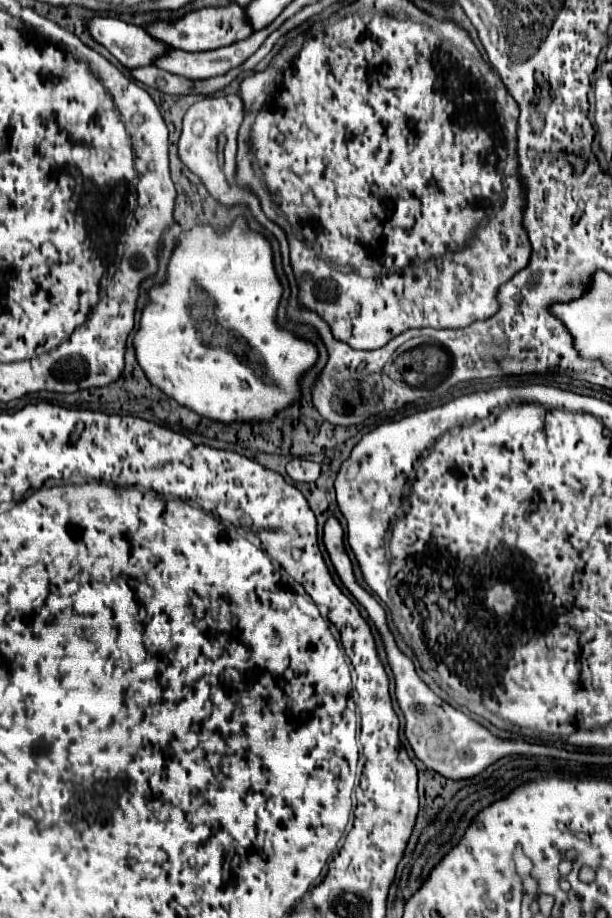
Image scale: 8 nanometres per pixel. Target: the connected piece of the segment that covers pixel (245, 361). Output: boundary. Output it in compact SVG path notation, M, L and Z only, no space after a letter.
M246 217L234 219L230 229L224 229L224 231L218 231L212 225L196 223L194 227L190 227L190 229L180 233L180 237L176 241L176 247L172 251L172 257L168 261L168 267L166 267L166 281L148 289L150 303L146 303L144 309L142 309L140 329L136 331L134 341L132 341L134 343L134 351L136 351L136 361L138 361L138 365L142 367L144 375L148 377L148 381L154 387L158 387L164 395L174 399L178 405L188 407L190 411L198 413L200 417L206 417L210 421L218 421L218 423L224 423L224 425L230 425L230 423L250 423L250 425L254 425L254 423L268 423L280 411L288 409L294 403L300 403L300 395L302 395L300 393L300 379L318 361L318 347L312 341L296 337L292 331L286 331L286 329L282 329L278 325L276 311L278 311L282 293L284 293L284 287L282 287L282 283L280 283L278 275L276 275L276 269L274 269L272 245L270 245L270 241L262 233L252 231L248 227Z

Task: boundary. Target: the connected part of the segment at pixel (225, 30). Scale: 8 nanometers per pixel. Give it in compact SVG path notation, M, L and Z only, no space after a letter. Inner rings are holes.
M232 3L228 7L204 7L200 11L190 11L182 19L178 19L174 23L156 21L154 25L146 27L146 31L152 37L168 43L174 49L182 49L182 51L208 51L208 49L226 47L226 45L232 45L236 41L242 41L242 39L250 37L250 33L254 33L254 27L250 25L250 21L246 17L246 9Z

